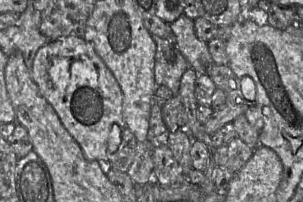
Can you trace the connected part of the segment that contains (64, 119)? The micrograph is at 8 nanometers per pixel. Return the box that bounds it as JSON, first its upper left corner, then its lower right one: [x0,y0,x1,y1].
[30,35,127,174]

